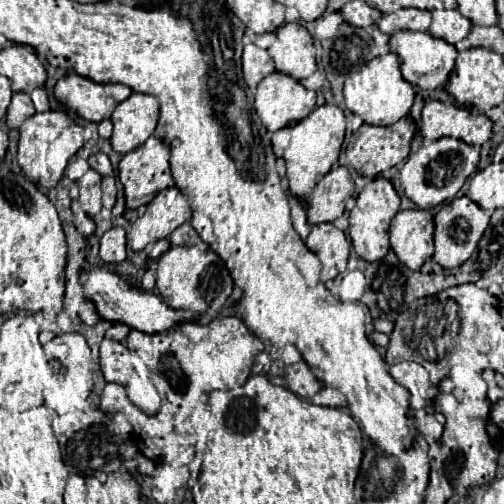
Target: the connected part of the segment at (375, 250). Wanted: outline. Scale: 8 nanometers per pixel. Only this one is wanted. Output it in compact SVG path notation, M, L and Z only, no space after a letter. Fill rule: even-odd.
M374 179L360 191L356 197L356 207L348 215L348 237L352 241L352 249L360 259L380 261L388 253L388 225L398 211L398 197L386 179Z

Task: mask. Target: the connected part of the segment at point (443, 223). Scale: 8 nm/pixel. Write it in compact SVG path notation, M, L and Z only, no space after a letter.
M454 197L454 199L450 199L434 215L434 251L432 251L432 259L442 269L456 271L464 261L468 261L468 257L476 249L480 237L484 235L486 227L488 227L488 217L486 217L486 213L482 209L478 209L476 205L472 205L466 197Z

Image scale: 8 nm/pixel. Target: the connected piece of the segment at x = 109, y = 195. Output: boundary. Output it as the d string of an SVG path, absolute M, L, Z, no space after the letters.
M104 177L102 179L102 183L100 183L100 187L102 187L102 207L110 207L112 205L112 201L114 201L114 185L112 185L112 177Z

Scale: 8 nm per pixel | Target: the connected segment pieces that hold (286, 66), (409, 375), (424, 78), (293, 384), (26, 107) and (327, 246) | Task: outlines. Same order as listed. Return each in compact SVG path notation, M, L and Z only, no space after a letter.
M286 23L274 33L272 45L266 49L278 73L304 81L318 69L314 55L314 39L300 23Z
M400 361L390 367L390 375L410 393L410 407L412 409L424 409L432 405L436 395L450 393L454 389L454 383L446 377L438 383L430 381L428 371L414 361Z
M422 31L392 33L388 37L388 45L390 45L390 51L400 57L400 65L402 65L400 69L402 69L404 79L412 87L416 87L420 91L434 91L434 89L442 87L444 81L448 79L448 75L452 73L454 61L458 57L458 49L456 47L452 47L448 43L442 43L438 39L432 39L426 33L422 33Z
M302 359L284 369L284 379L288 383L288 389L300 397L310 397L322 387L322 383L314 377L310 367Z
M14 93L12 95L12 101L6 109L6 125L12 129L12 127L18 127L26 117L30 117L34 113L32 109L32 101L26 93Z
M328 223L312 225L310 235L304 239L310 251L314 251L322 261L322 281L334 279L338 273L346 271L348 245L340 231Z

